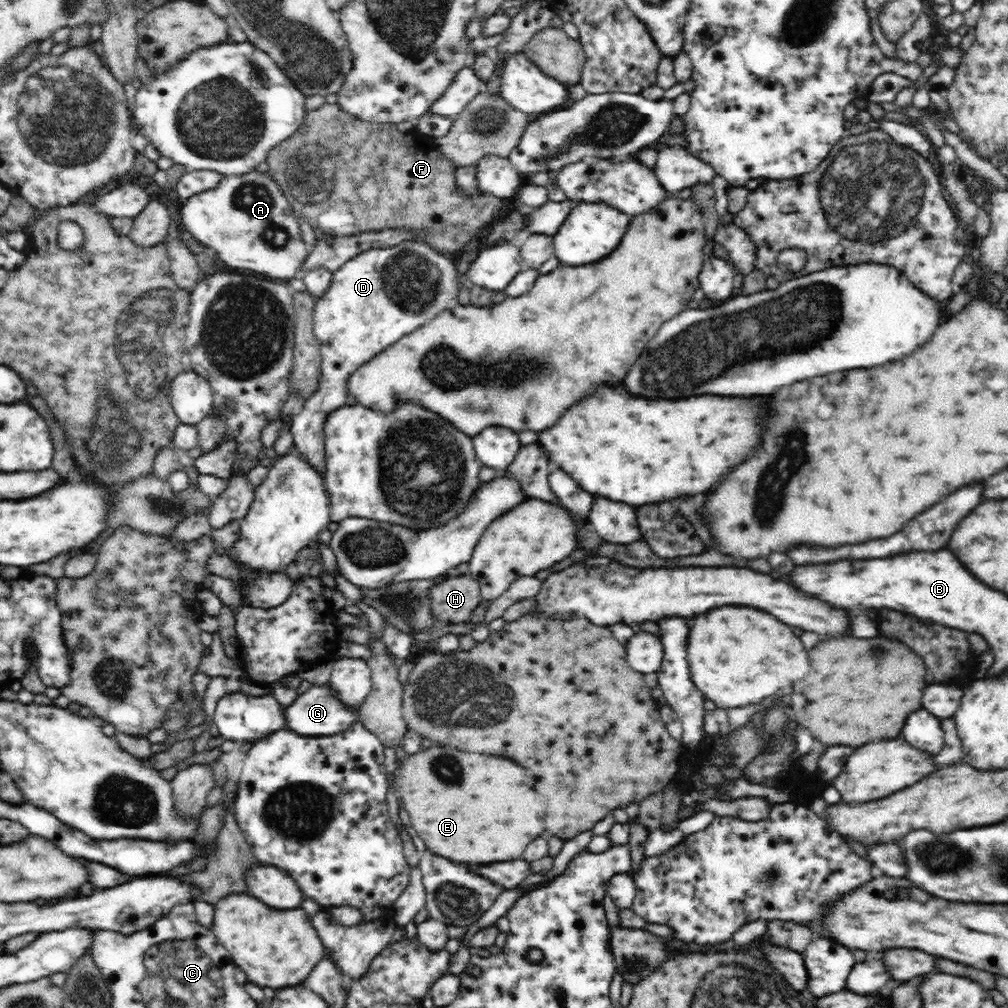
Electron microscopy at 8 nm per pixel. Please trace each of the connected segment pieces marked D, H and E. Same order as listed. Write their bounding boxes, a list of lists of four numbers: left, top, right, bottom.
[[289,241,458,472],[429,572,481,624],[394,748,549,864]]

